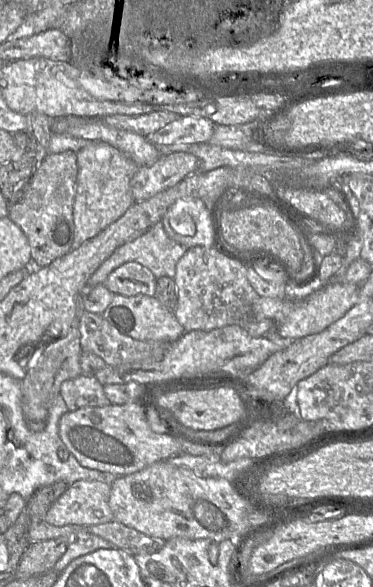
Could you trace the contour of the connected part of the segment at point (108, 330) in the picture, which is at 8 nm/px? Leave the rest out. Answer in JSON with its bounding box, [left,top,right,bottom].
[79,296,171,373]

